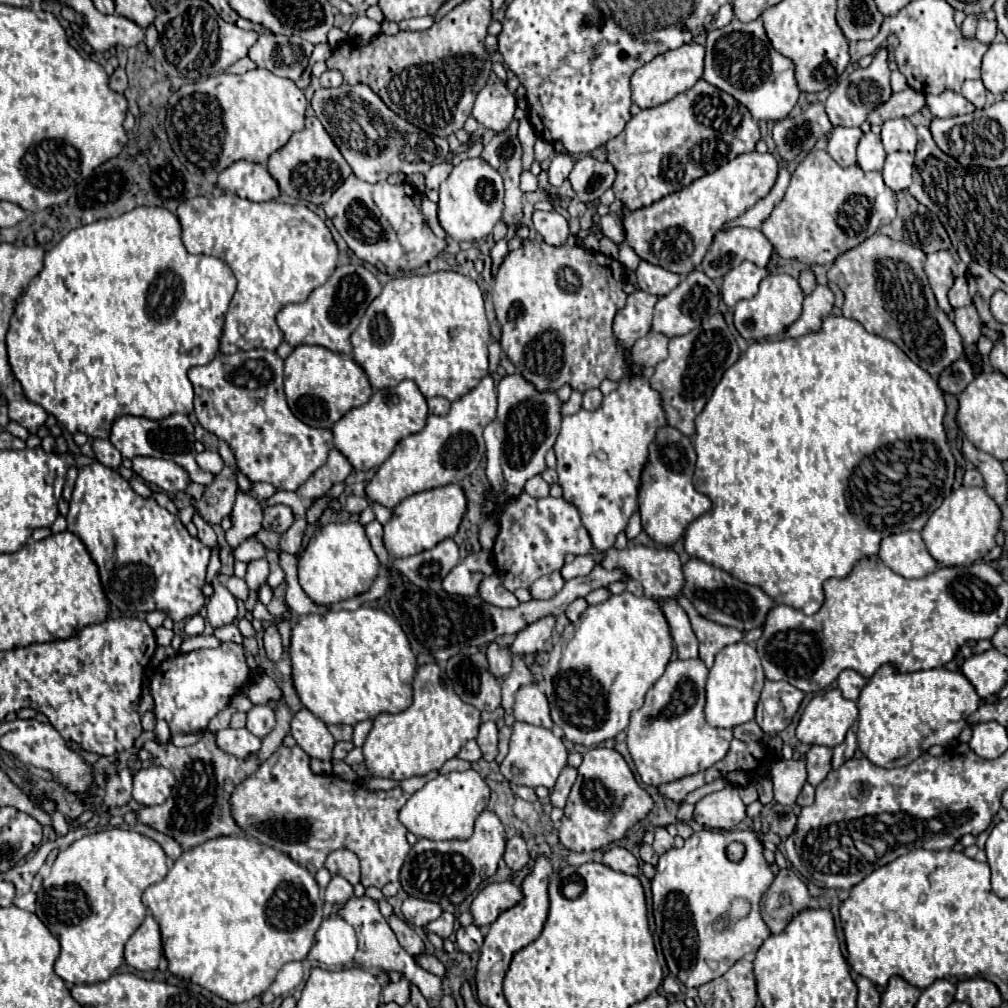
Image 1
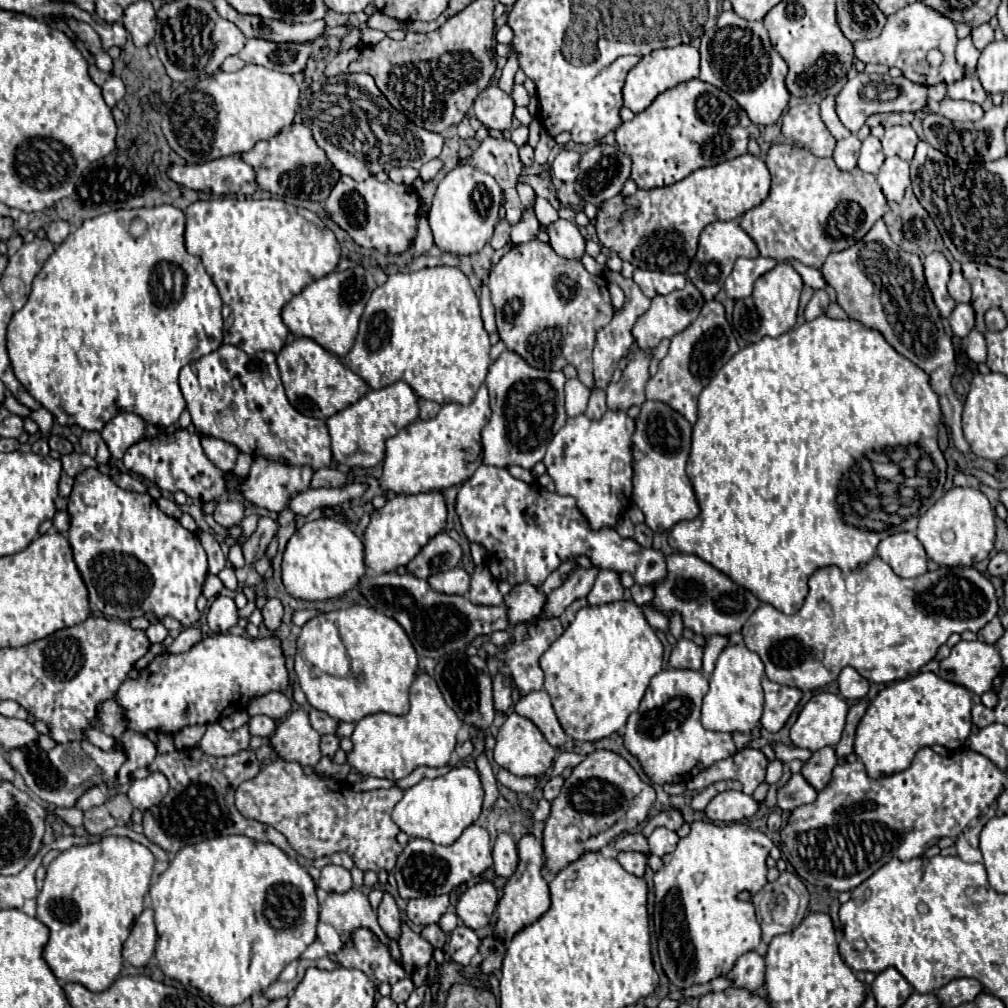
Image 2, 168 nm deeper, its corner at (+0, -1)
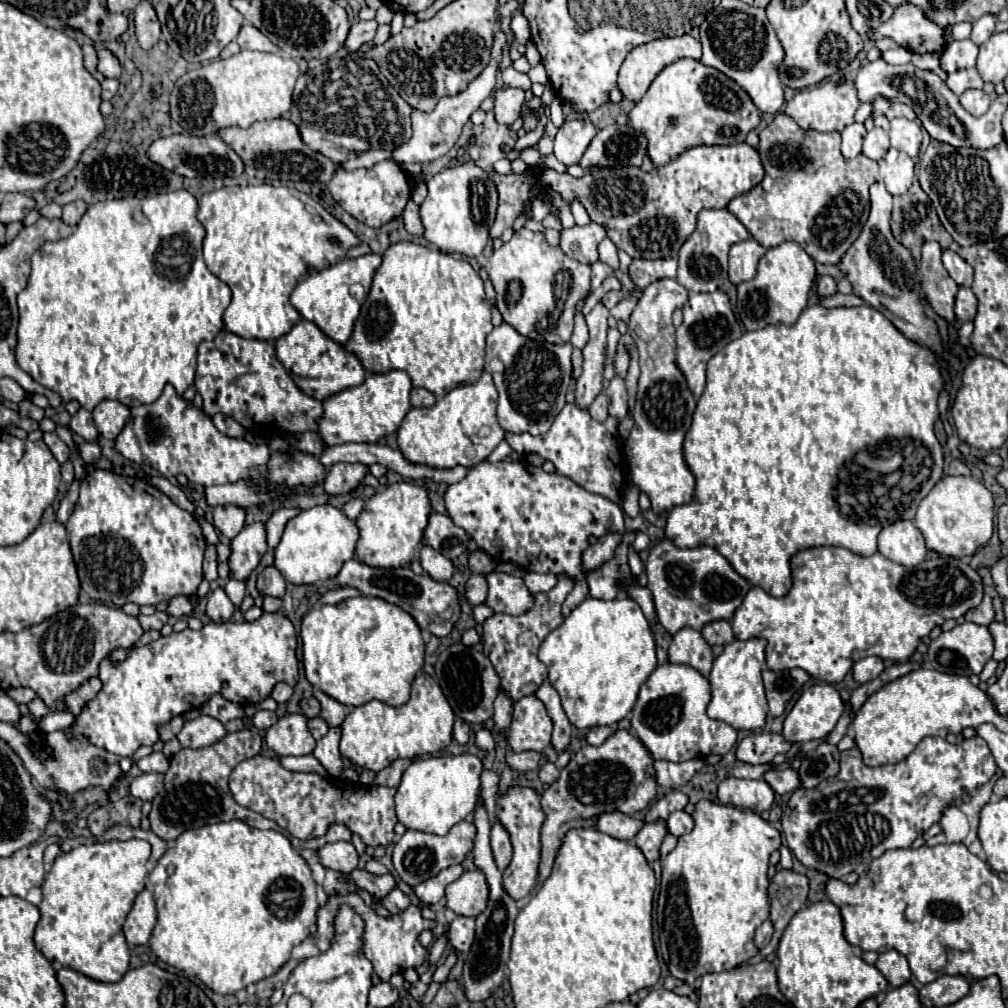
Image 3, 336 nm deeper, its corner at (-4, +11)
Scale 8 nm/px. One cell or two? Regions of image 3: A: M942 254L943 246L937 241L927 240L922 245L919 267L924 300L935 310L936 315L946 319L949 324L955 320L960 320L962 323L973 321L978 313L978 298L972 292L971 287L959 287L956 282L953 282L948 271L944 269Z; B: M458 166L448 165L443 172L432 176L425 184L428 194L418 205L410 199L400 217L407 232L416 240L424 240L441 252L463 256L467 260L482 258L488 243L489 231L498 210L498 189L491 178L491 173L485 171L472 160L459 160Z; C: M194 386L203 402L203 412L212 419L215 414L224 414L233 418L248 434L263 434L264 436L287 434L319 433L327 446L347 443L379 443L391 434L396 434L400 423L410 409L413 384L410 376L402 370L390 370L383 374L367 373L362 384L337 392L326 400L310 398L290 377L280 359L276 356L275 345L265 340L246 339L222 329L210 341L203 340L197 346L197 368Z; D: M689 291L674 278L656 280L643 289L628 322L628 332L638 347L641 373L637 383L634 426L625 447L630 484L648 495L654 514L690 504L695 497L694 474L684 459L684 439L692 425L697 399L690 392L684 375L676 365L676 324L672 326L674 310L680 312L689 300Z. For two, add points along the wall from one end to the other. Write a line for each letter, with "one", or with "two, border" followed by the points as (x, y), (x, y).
A: two, border (959, 287), (955, 294), (953, 307), (953, 314), (956, 319)
B: two, border (419, 205), (418, 213), (423, 226), (422, 239)
C: two, border (323, 401), (323, 413), (317, 426), (319, 432)
D: one

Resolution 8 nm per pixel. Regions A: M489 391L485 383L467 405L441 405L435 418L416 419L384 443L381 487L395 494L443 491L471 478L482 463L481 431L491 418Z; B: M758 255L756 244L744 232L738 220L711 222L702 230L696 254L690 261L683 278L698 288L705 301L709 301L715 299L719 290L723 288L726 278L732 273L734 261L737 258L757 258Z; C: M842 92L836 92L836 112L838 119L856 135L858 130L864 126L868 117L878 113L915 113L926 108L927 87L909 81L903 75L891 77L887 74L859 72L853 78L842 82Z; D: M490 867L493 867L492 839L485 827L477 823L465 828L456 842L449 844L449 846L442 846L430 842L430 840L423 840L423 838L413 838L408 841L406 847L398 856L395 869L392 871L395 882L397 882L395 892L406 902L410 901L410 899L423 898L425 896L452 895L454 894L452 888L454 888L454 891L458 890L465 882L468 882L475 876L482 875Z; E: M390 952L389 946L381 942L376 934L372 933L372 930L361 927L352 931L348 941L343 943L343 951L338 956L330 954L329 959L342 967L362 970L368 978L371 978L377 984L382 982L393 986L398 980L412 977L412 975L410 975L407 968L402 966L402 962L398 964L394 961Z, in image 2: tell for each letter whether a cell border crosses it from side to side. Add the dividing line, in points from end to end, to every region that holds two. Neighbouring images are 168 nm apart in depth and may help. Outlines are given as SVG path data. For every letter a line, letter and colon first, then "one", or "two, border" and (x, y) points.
A: one
B: one
C: one
D: one
E: one

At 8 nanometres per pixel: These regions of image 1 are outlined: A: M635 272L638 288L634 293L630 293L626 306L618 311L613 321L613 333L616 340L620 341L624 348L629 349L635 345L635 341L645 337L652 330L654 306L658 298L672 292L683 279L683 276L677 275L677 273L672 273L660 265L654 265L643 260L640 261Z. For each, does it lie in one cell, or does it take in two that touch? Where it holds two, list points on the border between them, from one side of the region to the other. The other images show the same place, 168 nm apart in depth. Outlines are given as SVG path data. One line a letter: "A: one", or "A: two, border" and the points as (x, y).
A: two, border (638, 288), (649, 292), (659, 297)

